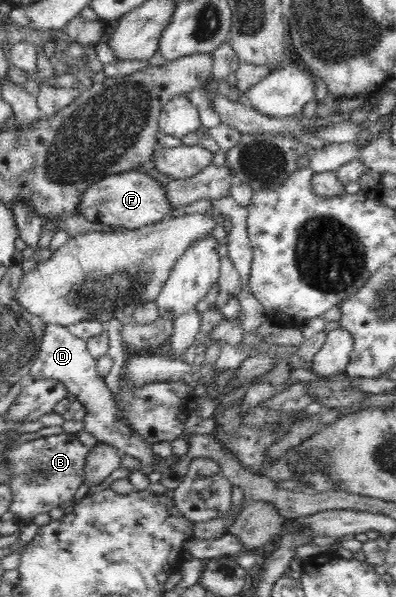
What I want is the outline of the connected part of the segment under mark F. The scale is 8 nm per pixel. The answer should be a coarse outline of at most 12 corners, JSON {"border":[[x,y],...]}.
{"border":[[131,170],[83,191],[77,212],[141,228],[173,211],[166,186]]}

